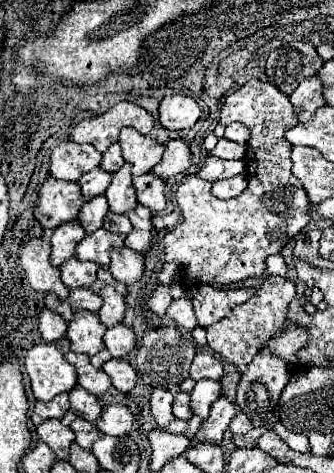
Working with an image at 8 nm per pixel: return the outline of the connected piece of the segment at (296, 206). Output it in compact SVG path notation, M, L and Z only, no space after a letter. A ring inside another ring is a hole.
M259 79L247 81L241 89L227 95L221 105L219 123L227 126L232 120L241 121L251 129L245 153L249 187L239 197L221 201L211 193L209 181L189 175L175 193L183 221L165 235L163 255L165 263L179 265L177 281L185 291L201 283L227 289L233 283L265 277L265 259L279 253L309 223L311 203L299 179L291 173L291 145L283 137L285 129L297 123L287 95L271 83ZM225 267L233 267L231 273L225 273Z

